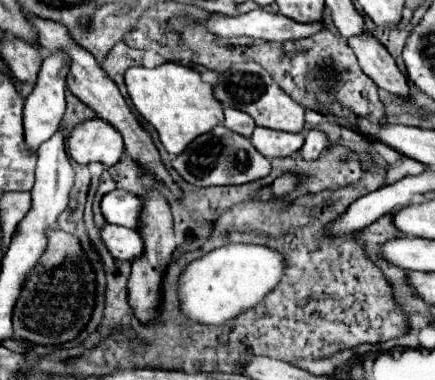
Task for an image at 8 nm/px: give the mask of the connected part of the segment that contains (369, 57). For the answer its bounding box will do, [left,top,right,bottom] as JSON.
[349,34,409,98]

